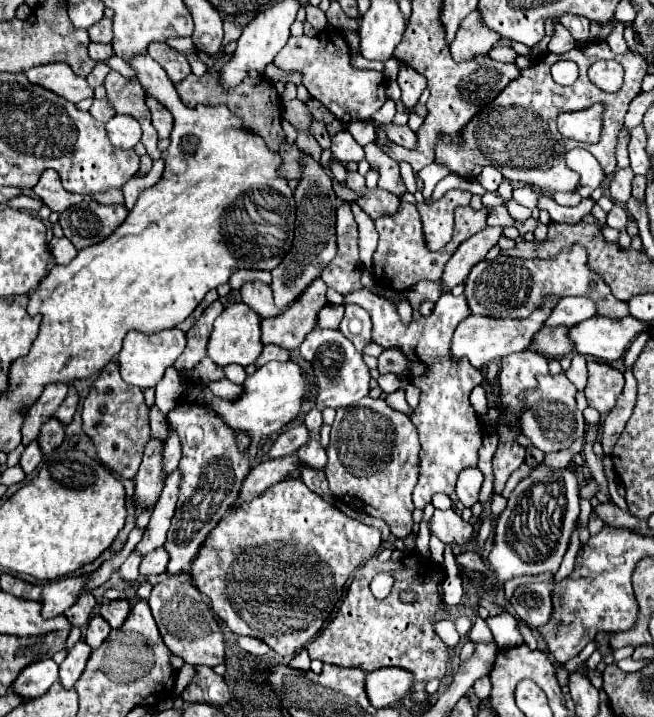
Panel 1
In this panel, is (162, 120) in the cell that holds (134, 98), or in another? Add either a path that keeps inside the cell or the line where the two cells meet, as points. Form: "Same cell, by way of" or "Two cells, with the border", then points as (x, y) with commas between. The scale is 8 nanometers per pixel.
Two cells, with the border (146, 96), (146, 104), (149, 108), (152, 117), (153, 125), (155, 126), (155, 129), (158, 133), (158, 140)

